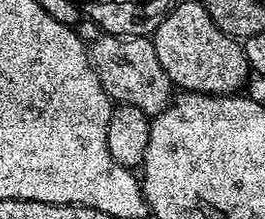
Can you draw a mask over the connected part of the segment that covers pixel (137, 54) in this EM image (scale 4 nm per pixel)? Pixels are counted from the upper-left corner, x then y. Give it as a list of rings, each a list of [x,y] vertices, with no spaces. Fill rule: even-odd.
[[[103,33],[101,38],[90,46],[92,67],[104,91],[116,104],[130,104],[142,108],[149,116],[161,114],[174,97],[174,87],[170,76],[158,64],[158,52],[154,52],[151,37],[114,36]]]

